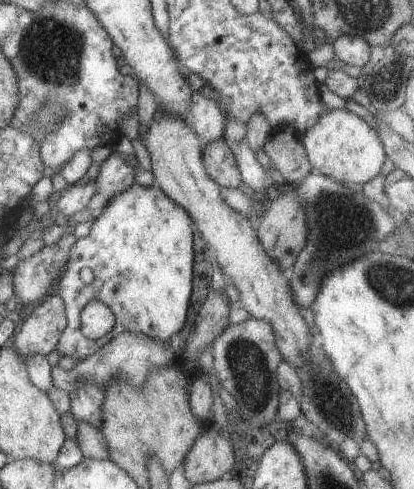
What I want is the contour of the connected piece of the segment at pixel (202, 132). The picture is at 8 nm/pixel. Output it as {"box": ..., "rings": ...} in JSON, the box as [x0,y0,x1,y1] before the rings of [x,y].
{"box":[188,91,225,143],"rings":[[[193,91],[190,113],[188,121],[202,143],[224,138],[225,116],[215,100]]]}

